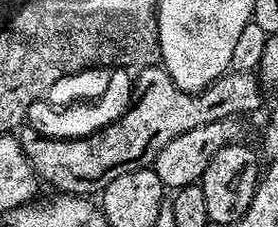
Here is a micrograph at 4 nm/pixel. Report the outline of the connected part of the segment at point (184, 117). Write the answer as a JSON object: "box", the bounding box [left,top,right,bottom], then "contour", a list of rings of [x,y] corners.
{"box":[19,65,262,197],"contour":[[[158,65],[155,67],[142,67],[136,72],[133,79],[133,97],[129,108],[119,116],[117,120],[111,120],[107,126],[89,135],[79,136],[73,139],[53,139],[40,135],[31,126],[25,125],[20,128],[19,140],[23,153],[29,158],[37,178],[44,184],[50,183],[58,187],[58,192],[75,195],[78,197],[93,197],[105,190],[115,177],[123,177],[123,173],[138,171],[149,167],[159,157],[159,149],[164,149],[170,141],[175,141],[179,133],[187,133],[199,125],[207,125],[211,121],[231,119],[249,115],[261,103],[262,84],[258,76],[252,71],[226,73],[220,75],[207,89],[200,93],[184,91],[171,81],[171,77],[165,72],[165,68]]]}

